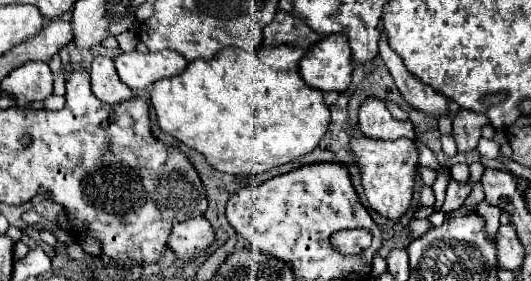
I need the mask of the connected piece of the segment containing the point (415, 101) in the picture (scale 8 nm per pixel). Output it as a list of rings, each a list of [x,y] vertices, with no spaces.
[[[382,36],[382,40],[380,40],[380,56],[382,56],[386,68],[390,70],[398,92],[410,104],[410,108],[424,112],[424,114],[430,114],[430,116],[436,116],[436,118],[450,114],[448,100],[442,94],[434,92],[432,88],[426,88],[426,84],[418,82],[414,76],[410,76],[410,72],[402,64],[402,58],[398,58],[390,50],[386,36]]]

